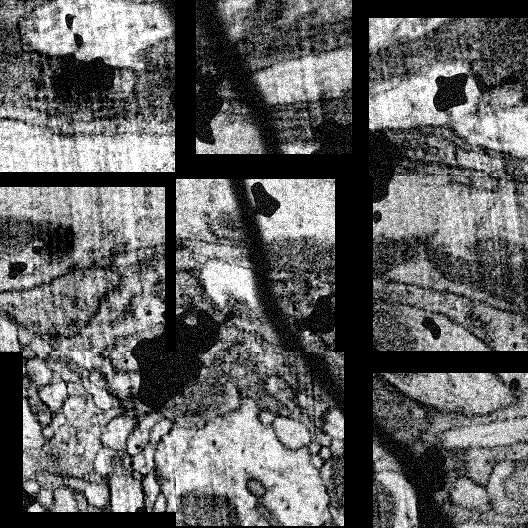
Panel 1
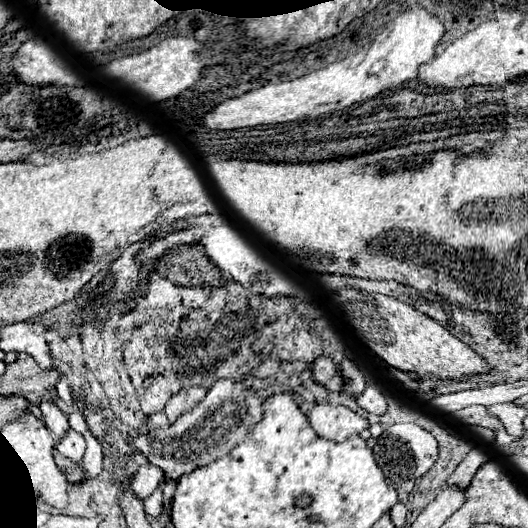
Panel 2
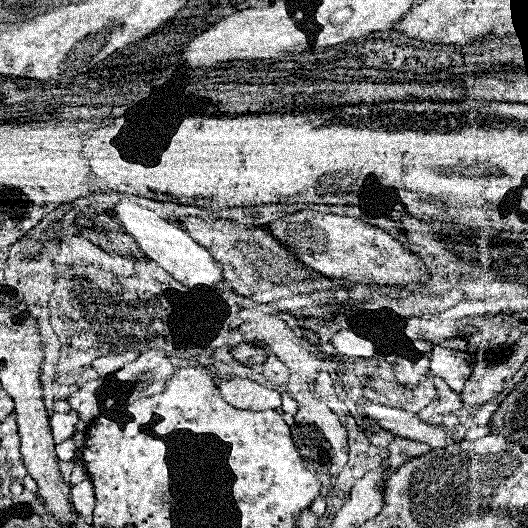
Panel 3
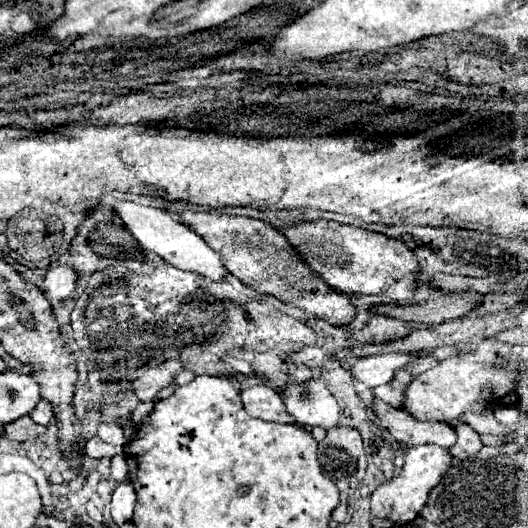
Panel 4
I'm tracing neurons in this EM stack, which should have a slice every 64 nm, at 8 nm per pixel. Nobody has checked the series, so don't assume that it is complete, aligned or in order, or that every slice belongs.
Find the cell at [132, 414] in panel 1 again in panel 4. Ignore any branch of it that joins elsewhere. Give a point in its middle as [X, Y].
[95, 448]

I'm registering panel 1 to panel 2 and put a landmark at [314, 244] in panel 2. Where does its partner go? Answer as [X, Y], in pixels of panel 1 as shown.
[313, 253]

